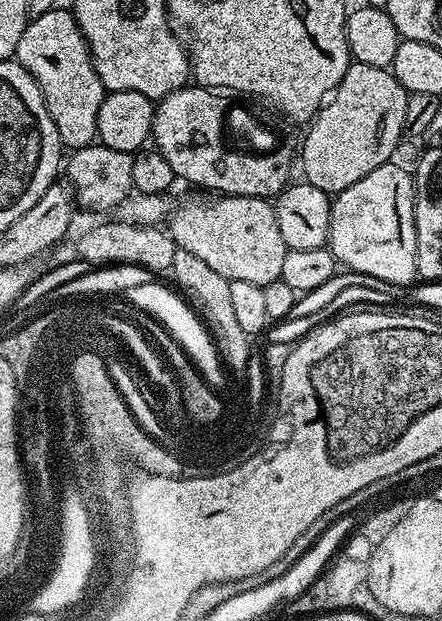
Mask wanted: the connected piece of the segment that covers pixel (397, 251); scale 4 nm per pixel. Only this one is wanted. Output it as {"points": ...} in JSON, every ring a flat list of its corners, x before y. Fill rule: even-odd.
{"points":[[389,163,382,167,374,167,370,175,358,179,354,187,346,187,346,191,335,194,332,201,332,214,328,228,327,248,332,250,337,262,345,270,365,273,380,279,385,286,411,286,417,280,416,272,416,193,417,186,412,186,414,177,397,163]]}

